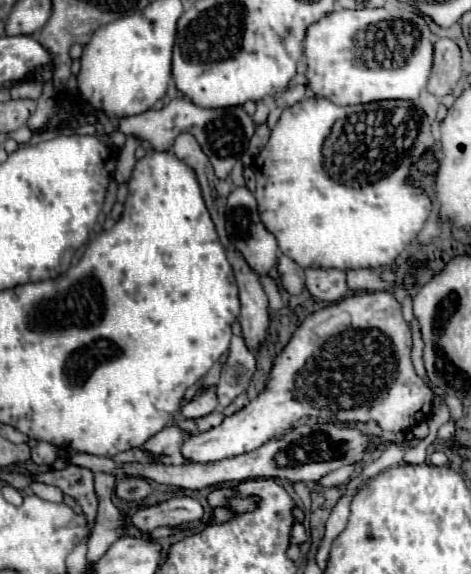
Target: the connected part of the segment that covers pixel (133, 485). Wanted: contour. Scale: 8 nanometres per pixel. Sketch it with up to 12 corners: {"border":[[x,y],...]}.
{"border":[[127,476],[115,494],[123,502],[143,502],[151,486],[143,478]]}

